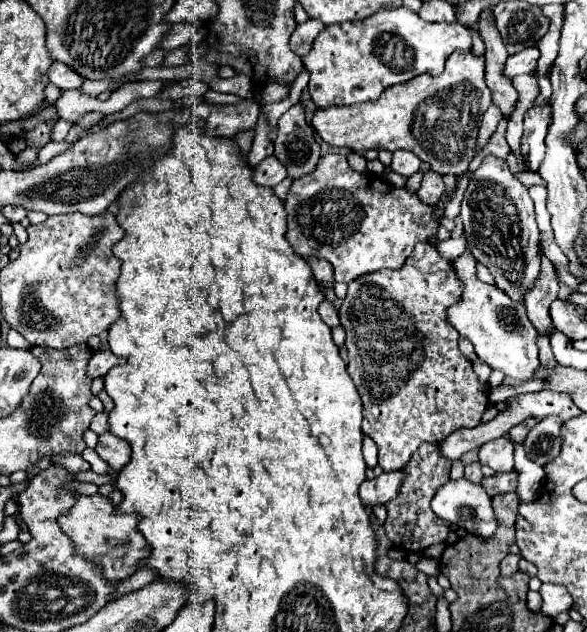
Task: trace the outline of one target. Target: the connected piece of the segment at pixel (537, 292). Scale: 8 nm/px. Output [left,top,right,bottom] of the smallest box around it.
[525,253,559,333]

